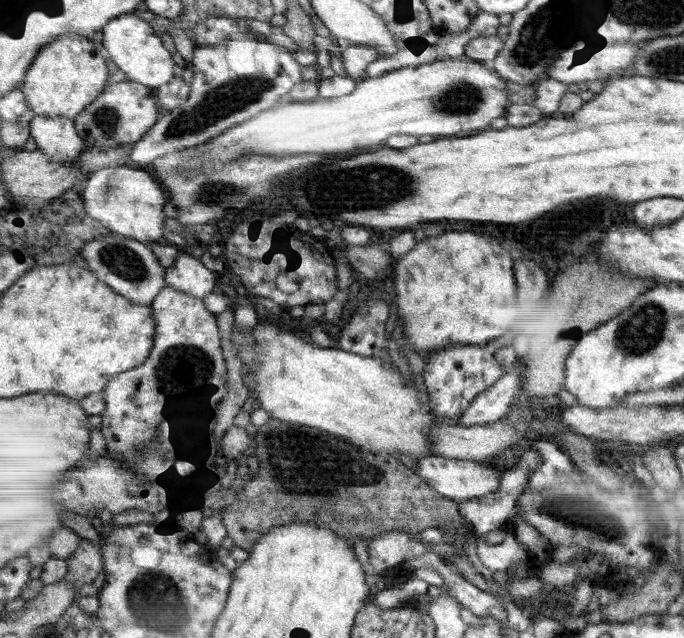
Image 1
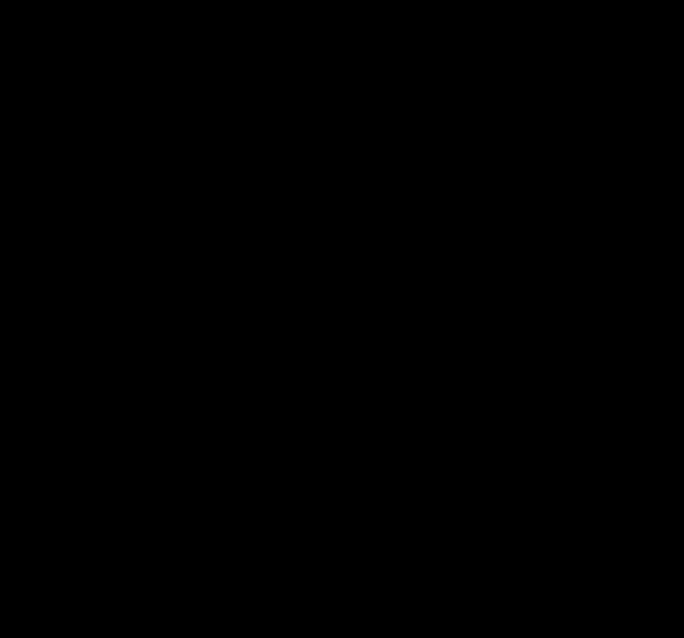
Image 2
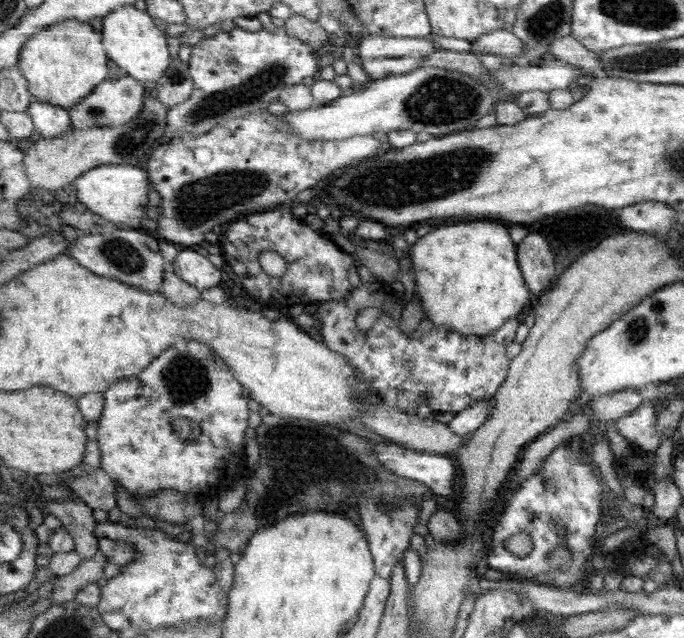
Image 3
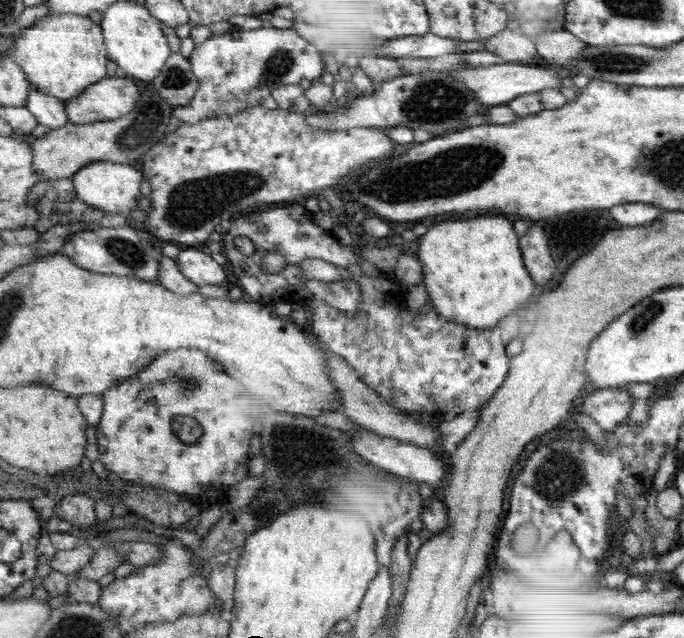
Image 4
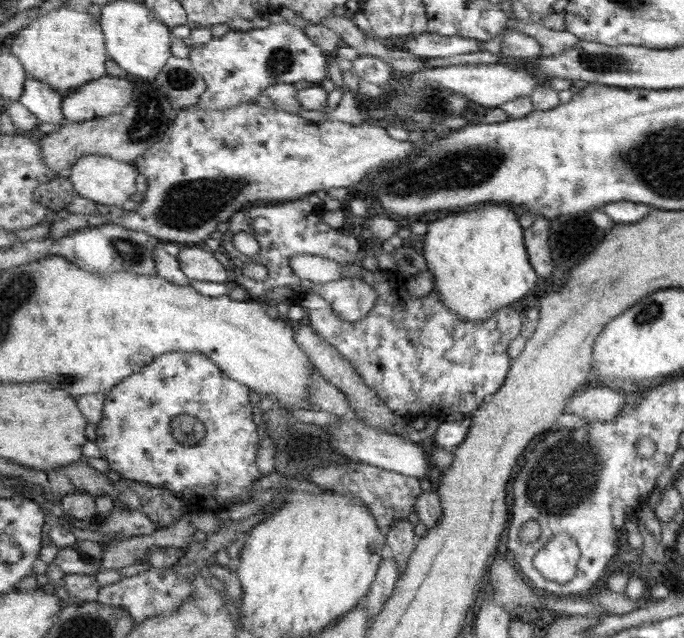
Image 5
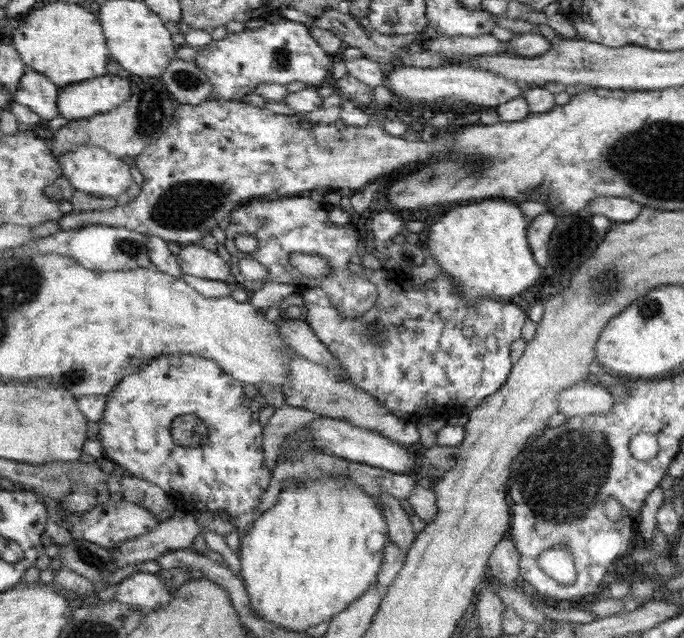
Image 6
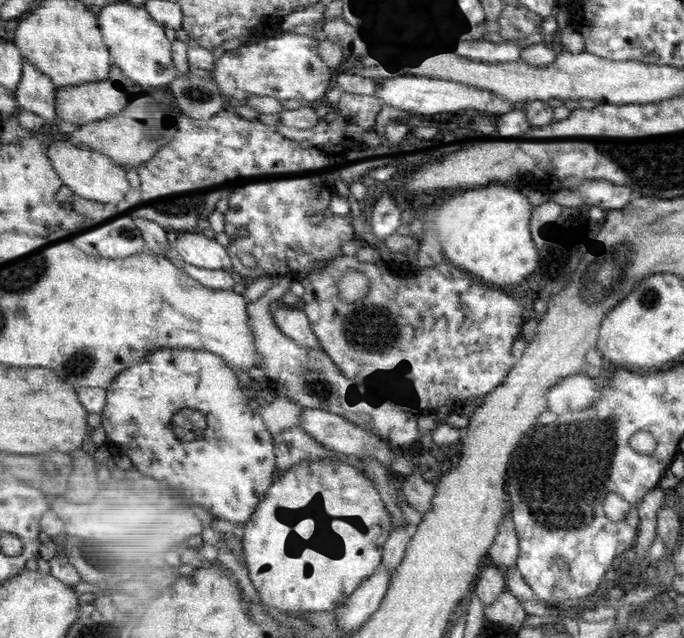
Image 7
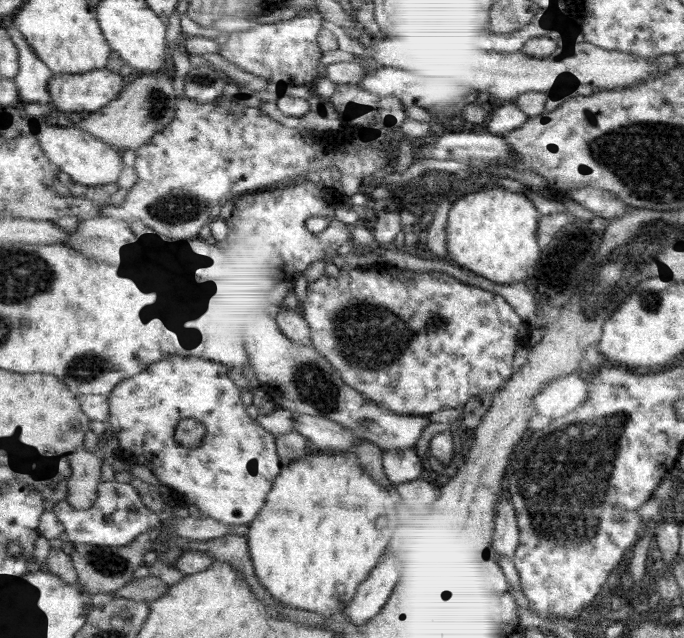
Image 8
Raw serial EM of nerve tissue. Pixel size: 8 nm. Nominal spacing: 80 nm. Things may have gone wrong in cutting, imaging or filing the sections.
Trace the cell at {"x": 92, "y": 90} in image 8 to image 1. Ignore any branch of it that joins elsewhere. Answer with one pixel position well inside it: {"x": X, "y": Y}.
{"x": 127, "y": 112}

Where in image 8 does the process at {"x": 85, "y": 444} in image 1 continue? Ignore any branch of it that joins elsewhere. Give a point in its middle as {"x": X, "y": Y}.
{"x": 26, "y": 416}

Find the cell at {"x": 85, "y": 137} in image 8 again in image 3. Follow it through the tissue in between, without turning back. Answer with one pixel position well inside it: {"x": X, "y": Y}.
{"x": 119, "y": 192}

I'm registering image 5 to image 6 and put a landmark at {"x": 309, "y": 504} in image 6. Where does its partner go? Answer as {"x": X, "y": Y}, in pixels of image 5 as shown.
{"x": 309, "y": 504}

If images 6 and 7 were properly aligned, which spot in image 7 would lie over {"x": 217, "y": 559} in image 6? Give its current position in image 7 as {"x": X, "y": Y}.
{"x": 216, "y": 554}

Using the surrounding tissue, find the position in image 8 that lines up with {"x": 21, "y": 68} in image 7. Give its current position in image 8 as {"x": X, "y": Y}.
{"x": 20, "y": 63}

